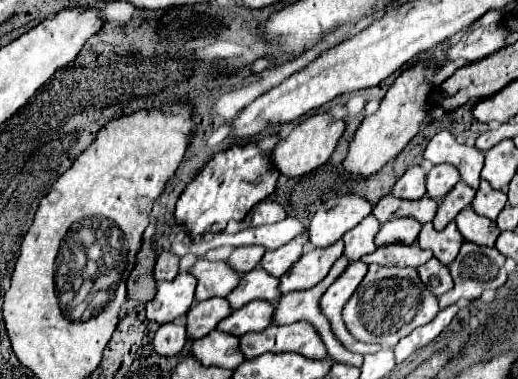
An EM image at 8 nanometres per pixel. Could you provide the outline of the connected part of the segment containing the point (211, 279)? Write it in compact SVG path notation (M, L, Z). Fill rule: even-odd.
M199 258L195 266L189 270L197 278L197 290L195 300L207 300L213 296L227 296L233 286L239 282L239 274L235 274L227 262L209 262L205 258Z

